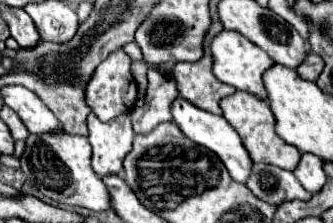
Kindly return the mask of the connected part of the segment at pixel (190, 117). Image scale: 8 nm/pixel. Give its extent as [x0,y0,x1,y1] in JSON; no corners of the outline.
[172,98,252,184]

